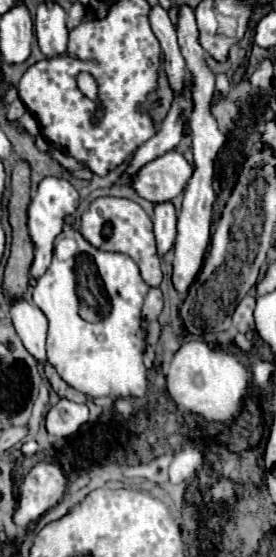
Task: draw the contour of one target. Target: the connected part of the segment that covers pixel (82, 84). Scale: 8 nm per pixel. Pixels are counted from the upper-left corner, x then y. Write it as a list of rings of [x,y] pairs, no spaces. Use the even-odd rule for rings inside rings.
[[[82,72],[77,77],[77,85],[80,91],[88,98],[98,102],[98,86],[94,78],[85,72]]]

